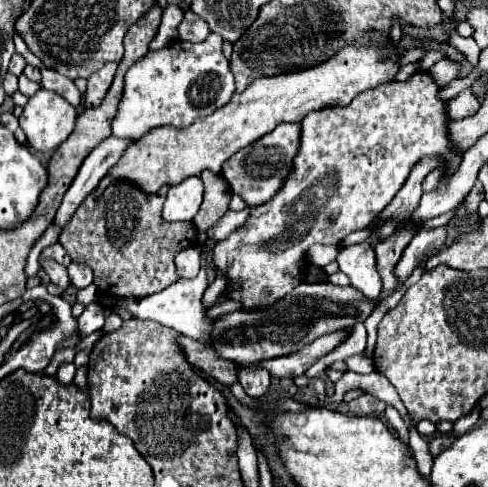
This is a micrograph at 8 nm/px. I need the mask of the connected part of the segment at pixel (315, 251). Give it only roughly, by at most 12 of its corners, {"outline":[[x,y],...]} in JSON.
{"outline":[[311,246],[309,262],[321,268],[333,262],[339,246]]}

